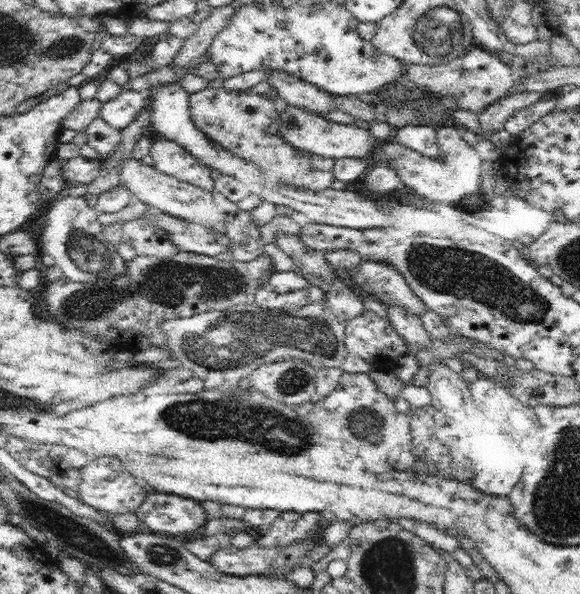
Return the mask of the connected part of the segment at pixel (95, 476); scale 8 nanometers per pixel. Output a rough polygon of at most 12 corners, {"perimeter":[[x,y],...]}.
{"perimeter":[[86,464],[80,500],[102,512],[136,512],[148,492]]}

